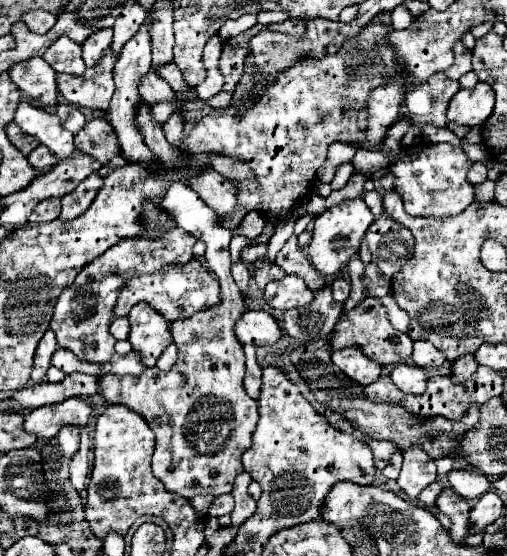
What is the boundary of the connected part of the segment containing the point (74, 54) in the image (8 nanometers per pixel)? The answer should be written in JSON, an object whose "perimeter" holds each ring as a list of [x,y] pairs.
{"perimeter":[[[66,36],[58,38],[42,58],[54,68],[56,73],[82,74],[86,70],[80,44],[72,42]]]}

